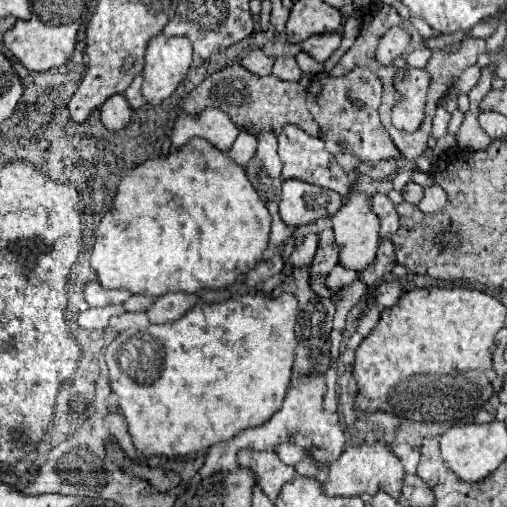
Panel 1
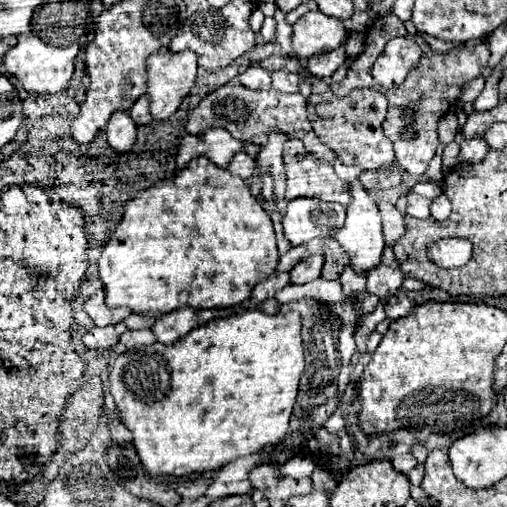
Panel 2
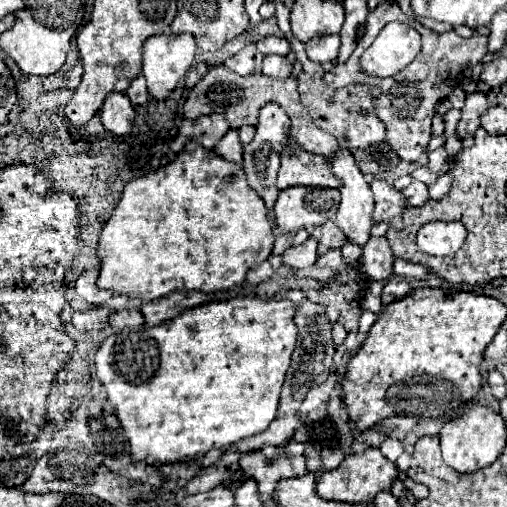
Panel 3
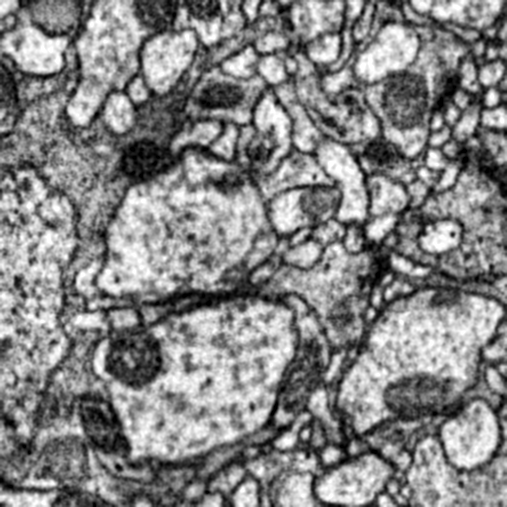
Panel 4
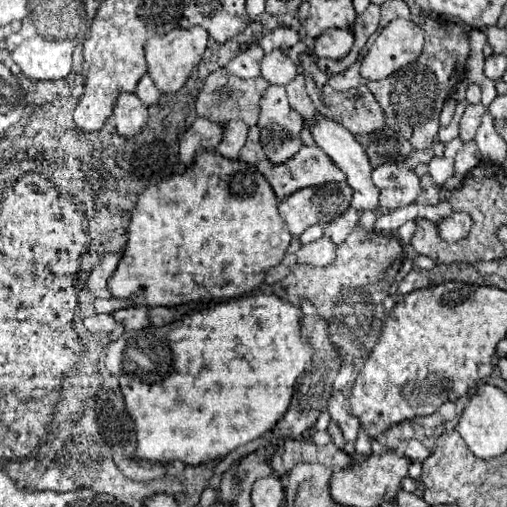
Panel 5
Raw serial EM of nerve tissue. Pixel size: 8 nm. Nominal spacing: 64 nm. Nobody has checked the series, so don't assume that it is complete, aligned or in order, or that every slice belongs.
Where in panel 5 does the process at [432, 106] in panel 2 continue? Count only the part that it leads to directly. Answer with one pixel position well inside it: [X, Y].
[412, 99]

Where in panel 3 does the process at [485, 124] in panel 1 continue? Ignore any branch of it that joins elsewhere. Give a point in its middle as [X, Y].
[497, 120]

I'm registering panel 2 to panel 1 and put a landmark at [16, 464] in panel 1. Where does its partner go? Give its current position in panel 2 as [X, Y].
[26, 484]

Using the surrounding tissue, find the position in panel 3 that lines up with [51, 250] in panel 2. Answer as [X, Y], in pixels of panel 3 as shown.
[45, 230]

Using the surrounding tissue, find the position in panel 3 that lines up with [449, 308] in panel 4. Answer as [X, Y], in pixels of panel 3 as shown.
[449, 308]

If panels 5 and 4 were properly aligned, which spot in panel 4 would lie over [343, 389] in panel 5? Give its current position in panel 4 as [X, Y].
[327, 393]

